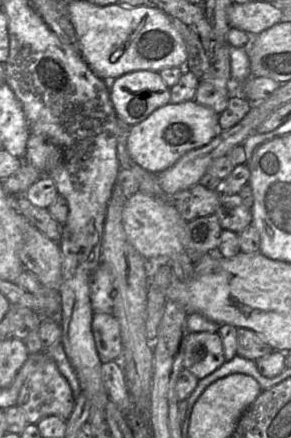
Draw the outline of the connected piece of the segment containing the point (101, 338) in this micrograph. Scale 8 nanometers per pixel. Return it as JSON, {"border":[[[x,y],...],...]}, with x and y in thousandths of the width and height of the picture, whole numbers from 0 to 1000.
{"border":[[[323,715],[313,735],[330,799],[347,824],[399,824],[419,808],[412,744],[385,715]]]}

